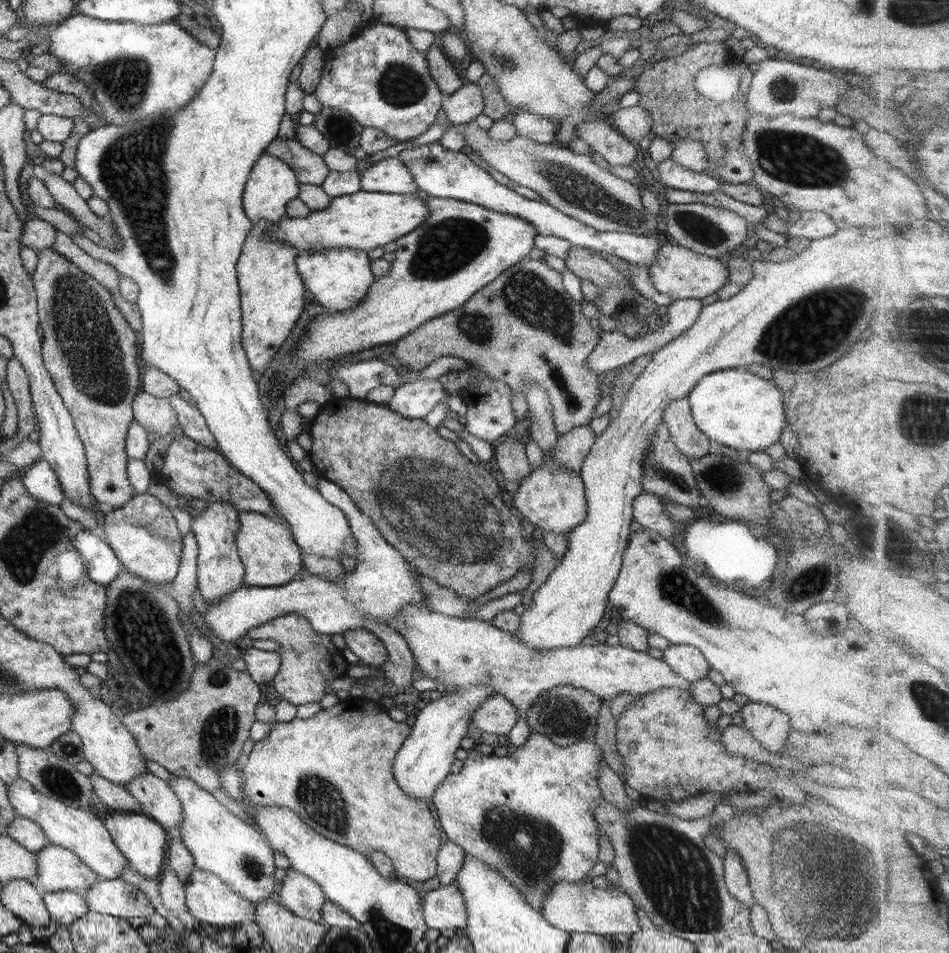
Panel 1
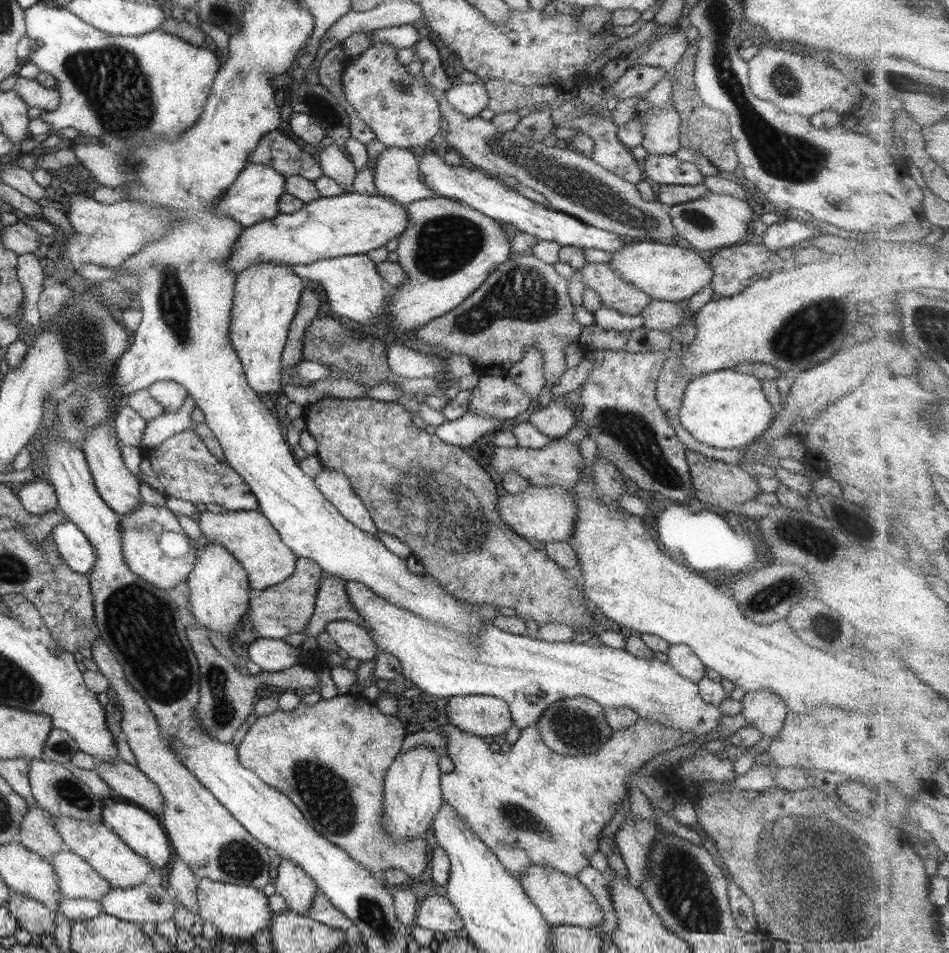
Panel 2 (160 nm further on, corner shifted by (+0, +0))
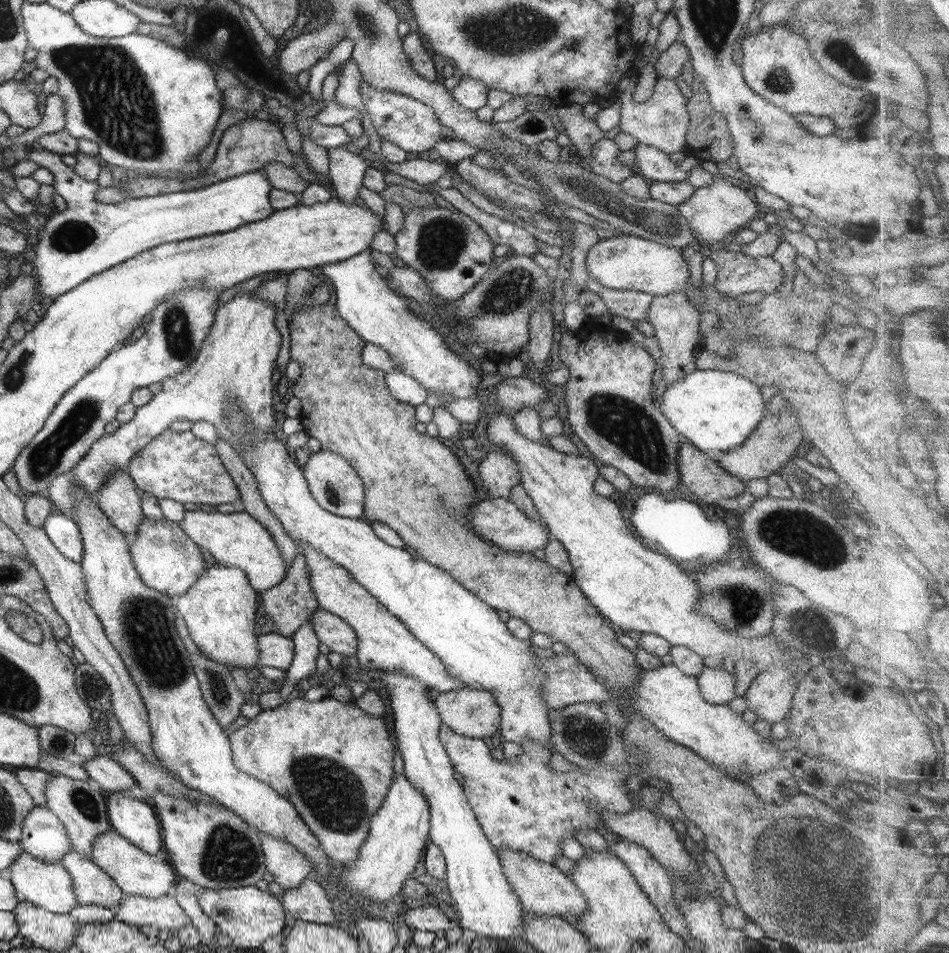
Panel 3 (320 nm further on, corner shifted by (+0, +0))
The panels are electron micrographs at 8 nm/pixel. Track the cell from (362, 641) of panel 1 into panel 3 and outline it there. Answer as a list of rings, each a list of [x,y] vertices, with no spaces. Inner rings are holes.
[[[317,607],[310,616],[316,639],[331,652],[353,656],[356,654],[355,633],[338,616]]]

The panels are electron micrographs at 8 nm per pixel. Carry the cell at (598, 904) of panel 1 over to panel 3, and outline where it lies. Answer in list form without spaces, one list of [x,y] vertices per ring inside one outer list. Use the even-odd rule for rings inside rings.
[[[505,848],[496,852],[503,876],[515,893],[521,913],[525,916],[555,916],[563,920],[568,916],[577,918],[587,910],[587,902],[570,879],[555,865],[543,862],[526,852]]]

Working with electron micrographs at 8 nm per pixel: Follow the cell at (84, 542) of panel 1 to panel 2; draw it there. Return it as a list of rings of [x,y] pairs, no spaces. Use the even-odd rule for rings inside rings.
[[[68,519],[54,525],[50,537],[64,564],[71,571],[88,576],[95,564],[95,550],[87,537]]]

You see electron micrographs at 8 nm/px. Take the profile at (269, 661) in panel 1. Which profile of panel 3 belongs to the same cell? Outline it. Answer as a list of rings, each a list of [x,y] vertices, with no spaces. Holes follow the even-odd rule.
[[[271,632],[257,637],[258,667],[273,666],[282,673],[291,664],[294,644],[290,637]]]

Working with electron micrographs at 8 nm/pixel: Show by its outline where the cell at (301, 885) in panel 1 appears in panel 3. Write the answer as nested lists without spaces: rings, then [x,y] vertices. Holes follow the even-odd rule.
[[[258,833],[266,871],[282,889],[295,888],[311,875],[312,862],[294,846],[267,833]]]

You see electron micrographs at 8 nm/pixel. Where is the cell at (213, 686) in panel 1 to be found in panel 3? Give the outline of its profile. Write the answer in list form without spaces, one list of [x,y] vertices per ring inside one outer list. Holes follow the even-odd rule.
[[[179,611],[174,614],[174,627],[191,661],[195,678],[198,680],[203,702],[205,702],[205,705],[209,708],[211,714],[219,723],[219,726],[225,729],[240,715],[239,708],[245,704],[244,695],[239,693],[237,687],[235,687],[235,683],[233,683],[233,679],[231,679],[231,675],[229,674],[228,667],[209,660],[197,650],[197,647],[191,642],[184,620],[181,618]]]

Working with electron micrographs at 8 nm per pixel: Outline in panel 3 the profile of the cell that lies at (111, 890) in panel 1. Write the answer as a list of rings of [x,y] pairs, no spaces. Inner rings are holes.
[[[125,895],[114,915],[115,921],[136,928],[154,926],[161,934],[167,931],[175,933],[190,924],[189,918],[171,895],[157,899]]]

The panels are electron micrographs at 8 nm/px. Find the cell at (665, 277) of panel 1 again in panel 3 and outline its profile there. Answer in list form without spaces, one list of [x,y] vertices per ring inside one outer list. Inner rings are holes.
[[[635,236],[609,237],[595,243],[585,255],[588,278],[615,290],[635,290],[651,296],[681,291],[689,273],[680,248],[663,246]]]

